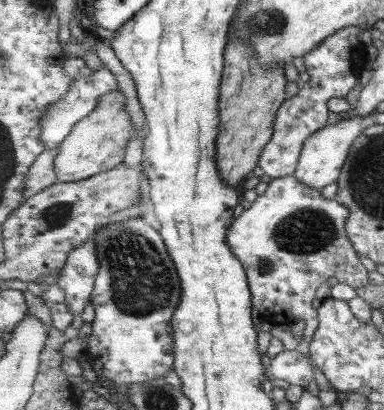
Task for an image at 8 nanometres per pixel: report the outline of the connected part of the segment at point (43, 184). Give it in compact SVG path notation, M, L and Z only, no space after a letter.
M59 148L46 149L39 156L39 160L31 167L31 172L25 179L25 200L33 198L45 189L57 184L58 177L55 173L55 158L59 156Z

